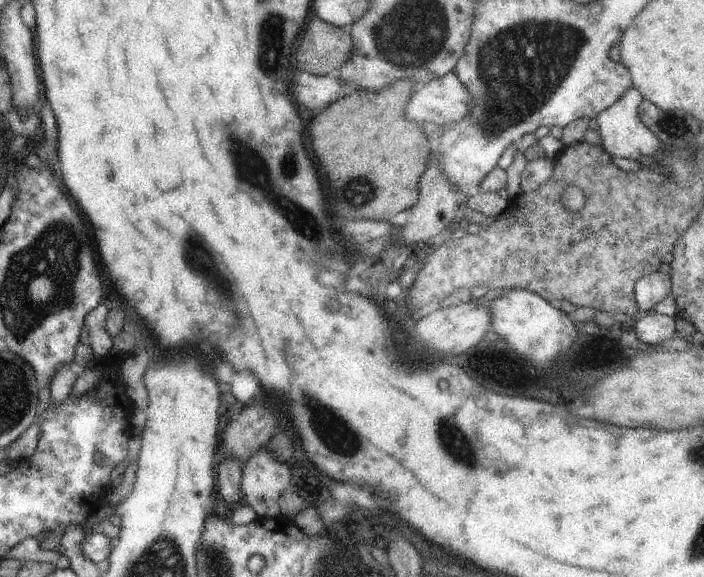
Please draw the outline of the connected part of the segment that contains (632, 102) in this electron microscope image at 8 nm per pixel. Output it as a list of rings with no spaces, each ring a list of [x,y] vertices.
[[[634,87],[629,88],[609,108],[596,116],[599,143],[602,149],[611,157],[630,158],[638,161],[642,156],[659,156],[663,152],[663,143],[653,136],[653,133],[639,120],[637,108],[643,100],[640,92]]]

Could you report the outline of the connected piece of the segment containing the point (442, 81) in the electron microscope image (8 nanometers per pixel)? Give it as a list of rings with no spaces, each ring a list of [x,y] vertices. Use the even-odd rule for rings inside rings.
[[[449,71],[414,90],[403,112],[405,120],[417,124],[449,124],[465,118],[469,114],[471,102],[473,98],[469,96],[469,92]]]

